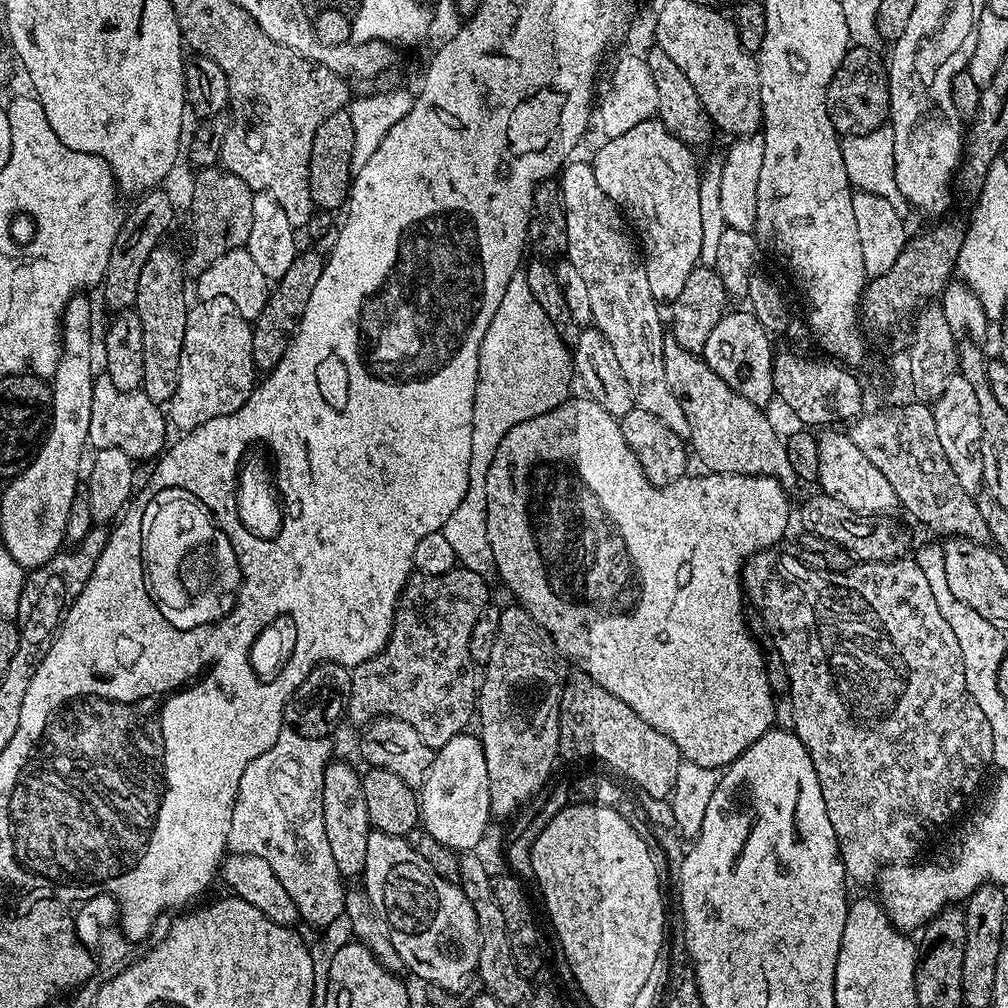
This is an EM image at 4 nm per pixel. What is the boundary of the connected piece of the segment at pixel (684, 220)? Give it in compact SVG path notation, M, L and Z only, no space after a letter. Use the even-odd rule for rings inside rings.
M658 118L638 122L638 126L618 134L618 138L607 138L604 145L590 157L594 170L594 179L602 186L602 194L610 198L622 209L624 219L640 236L639 247L642 249L642 263L646 278L650 282L650 294L657 302L671 302L682 294L686 278L700 264L702 254L702 214L698 207L698 186L701 173L698 162L692 157L693 149L689 145L674 142L669 136L664 123Z

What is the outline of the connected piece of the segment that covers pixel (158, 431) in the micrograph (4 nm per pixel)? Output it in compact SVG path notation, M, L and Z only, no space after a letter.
M100 374L92 381L92 405L90 406L90 430L88 442L93 449L109 446L122 450L134 462L155 461L165 451L164 439L170 433L161 405L147 397L143 390L123 392L110 382L106 374Z

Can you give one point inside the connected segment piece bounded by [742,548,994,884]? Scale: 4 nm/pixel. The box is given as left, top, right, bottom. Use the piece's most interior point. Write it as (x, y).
(880, 699)

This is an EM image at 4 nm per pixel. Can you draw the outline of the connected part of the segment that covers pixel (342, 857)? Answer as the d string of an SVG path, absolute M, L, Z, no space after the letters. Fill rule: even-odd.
M329 763L324 771L324 785L322 786L322 814L326 822L326 842L330 842L330 854L334 854L334 866L338 866L341 877L363 877L366 862L366 842L370 831L369 815L366 814L366 798L364 797L364 781L361 773L355 772L348 764Z

